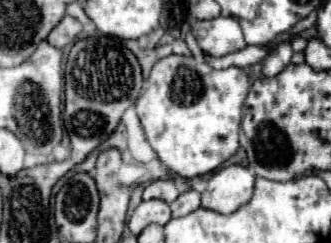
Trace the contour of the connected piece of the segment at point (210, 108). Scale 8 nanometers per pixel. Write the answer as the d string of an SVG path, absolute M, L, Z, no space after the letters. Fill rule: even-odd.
M193 56L161 58L135 102L145 138L159 160L183 178L195 178L219 168L239 150L243 102L249 90L249 76L241 68L215 70L219 78L209 80L213 70L207 62Z

